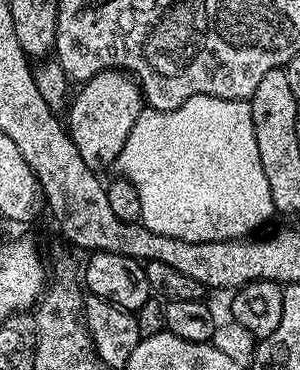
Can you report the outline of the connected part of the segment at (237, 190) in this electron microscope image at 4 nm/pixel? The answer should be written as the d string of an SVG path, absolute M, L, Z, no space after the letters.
M196 95L167 113L143 108L120 151L116 169L140 194L141 224L172 239L192 243L246 239L257 234L269 217L275 216L268 175L264 175L260 147L256 147L249 100L229 101L212 95Z

